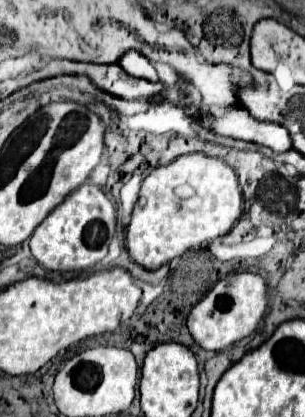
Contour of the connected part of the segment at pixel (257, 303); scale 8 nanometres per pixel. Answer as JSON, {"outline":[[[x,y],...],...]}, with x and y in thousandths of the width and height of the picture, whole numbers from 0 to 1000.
{"outline":[[[826,652],[754,657],[721,671],[616,753],[610,782],[643,825],[669,839],[734,839],[767,820],[820,806],[872,748],[872,681],[866,667]]]}

